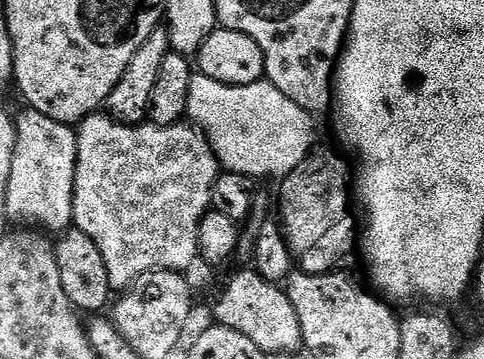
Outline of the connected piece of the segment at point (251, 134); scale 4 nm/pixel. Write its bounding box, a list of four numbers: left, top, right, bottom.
[186,74,315,173]

